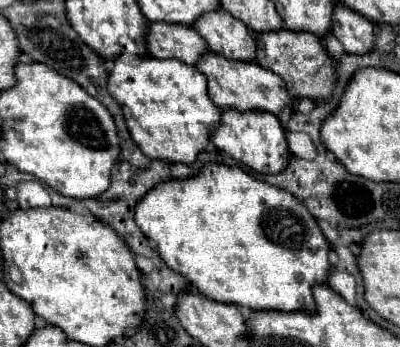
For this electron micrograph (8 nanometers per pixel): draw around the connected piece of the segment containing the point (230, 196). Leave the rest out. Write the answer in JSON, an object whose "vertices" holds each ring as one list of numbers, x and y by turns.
{"vertices":[[207,164,193,178,161,182,161,186,149,190,137,204,135,222,149,240,157,242,157,250,165,264,183,274,203,296,215,302,251,310,315,312,313,286,325,284,331,272,331,244,305,204,291,192,255,180,237,166]]}

